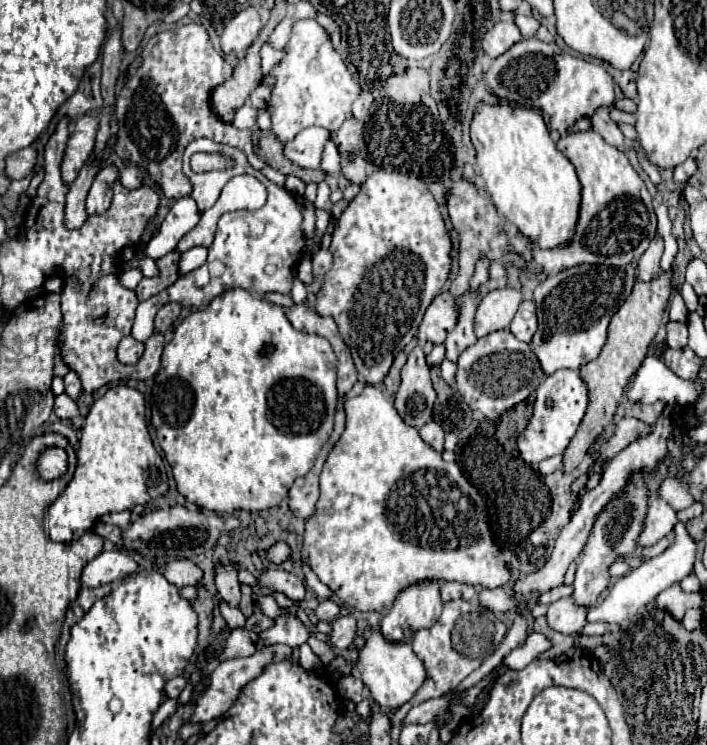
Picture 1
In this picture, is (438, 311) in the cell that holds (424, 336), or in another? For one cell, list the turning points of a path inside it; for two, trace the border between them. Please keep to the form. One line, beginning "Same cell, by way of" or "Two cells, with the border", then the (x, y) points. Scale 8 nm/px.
Same cell, by way of (423, 334)

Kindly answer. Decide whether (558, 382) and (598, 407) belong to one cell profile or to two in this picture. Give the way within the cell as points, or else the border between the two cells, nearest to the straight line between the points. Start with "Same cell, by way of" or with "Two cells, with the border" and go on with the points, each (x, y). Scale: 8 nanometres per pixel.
Two cells, with the border (573, 438), (589, 406), (589, 390), (586, 388), (586, 383), (582, 380), (579, 370)

